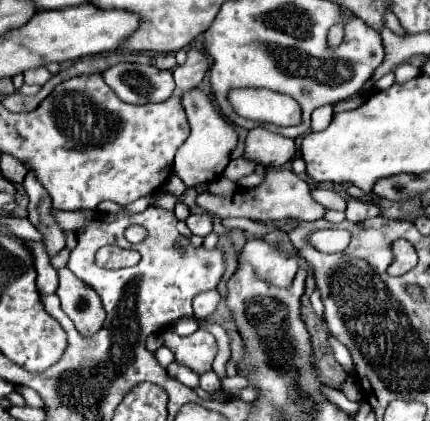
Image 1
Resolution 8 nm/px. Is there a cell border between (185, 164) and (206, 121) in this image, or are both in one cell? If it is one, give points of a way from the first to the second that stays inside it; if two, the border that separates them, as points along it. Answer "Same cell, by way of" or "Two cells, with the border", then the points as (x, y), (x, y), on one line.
Same cell, by way of (196, 142)

